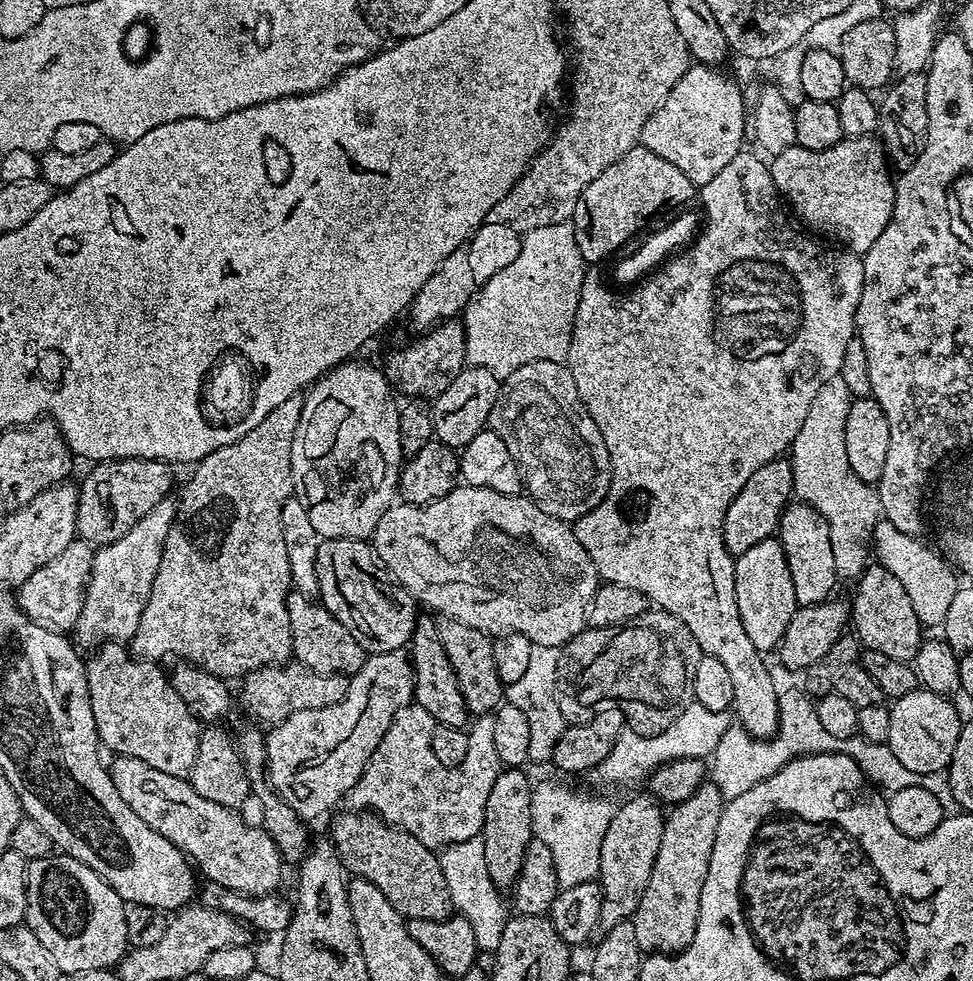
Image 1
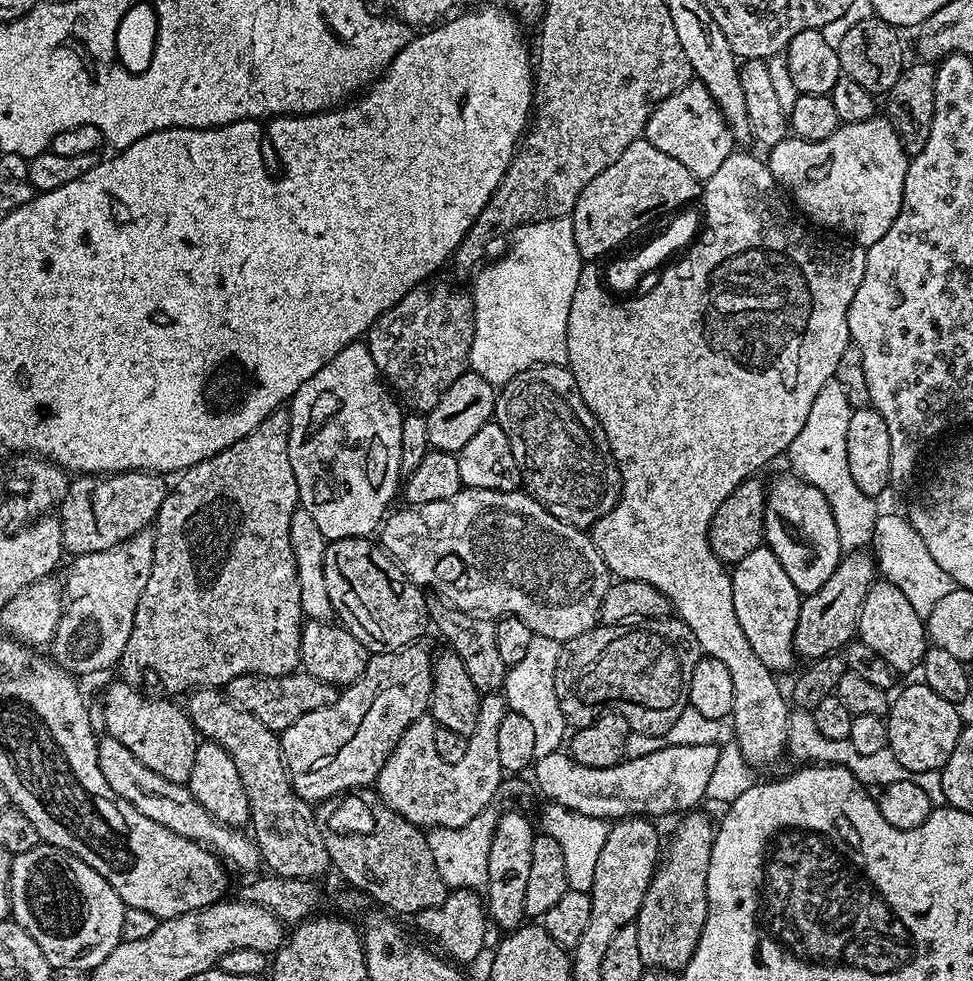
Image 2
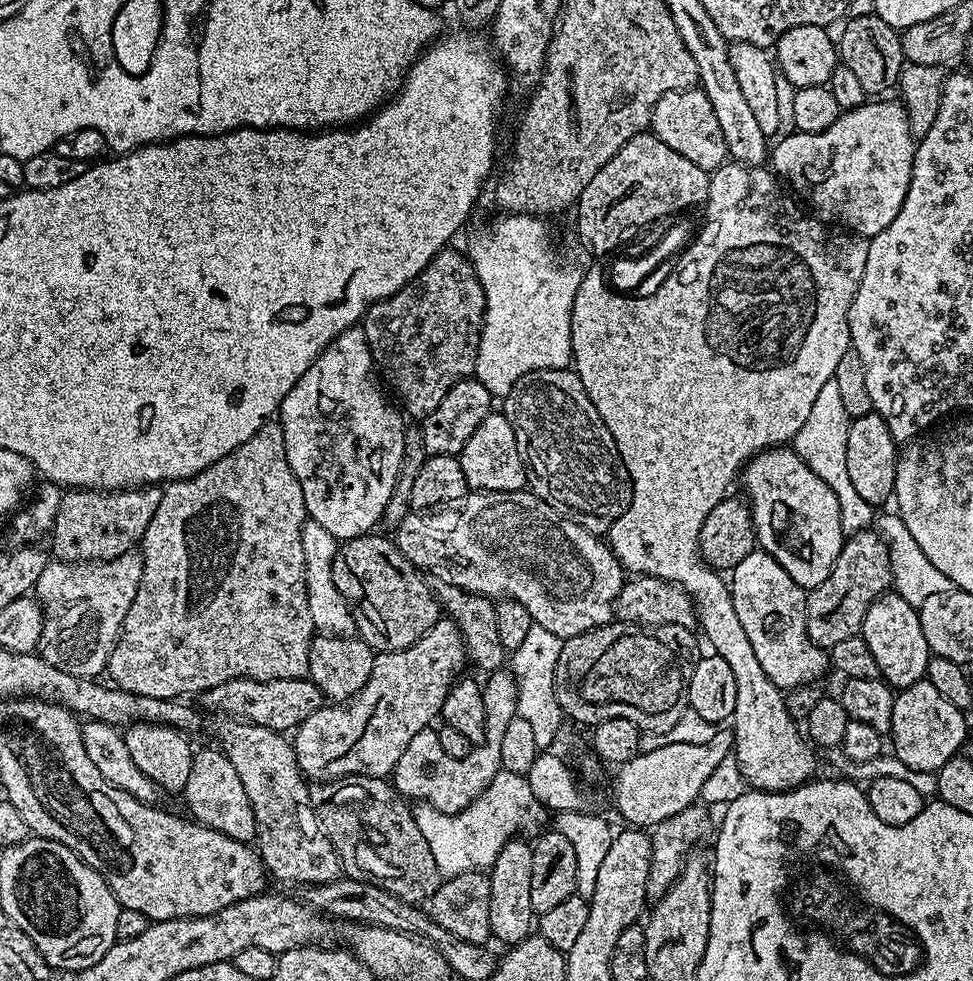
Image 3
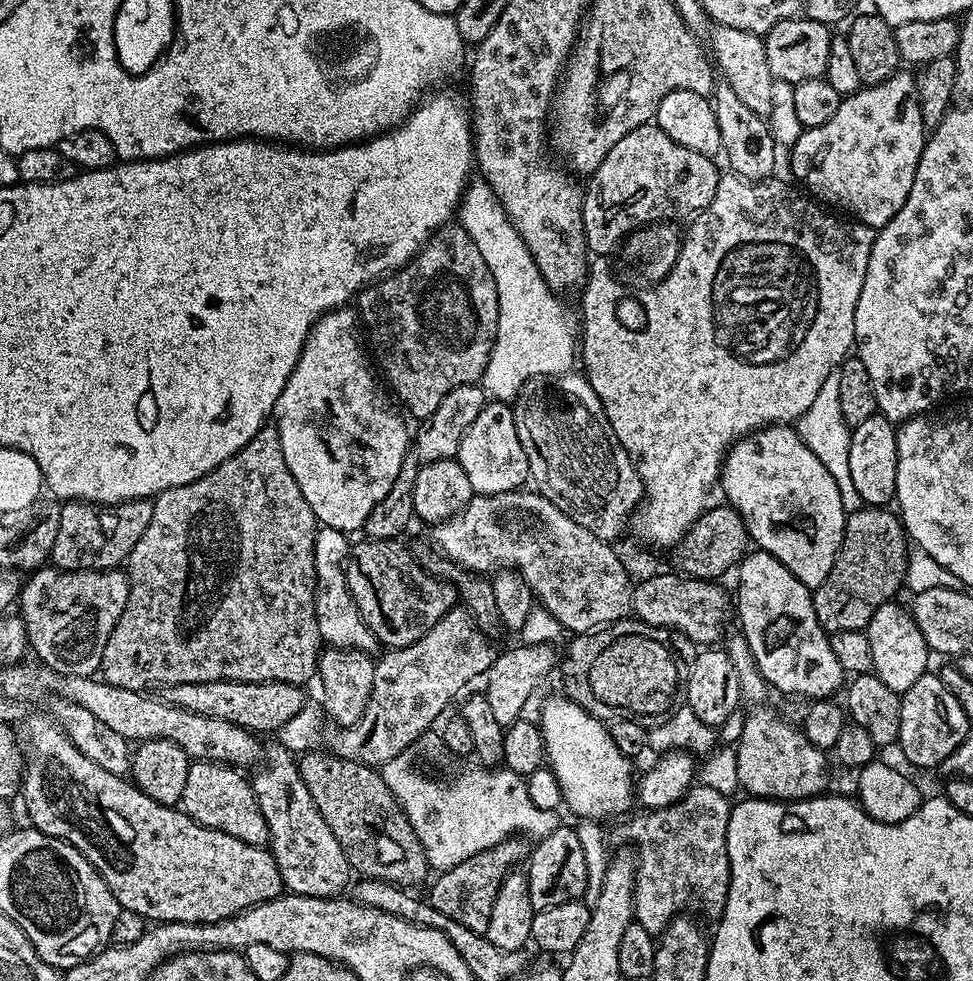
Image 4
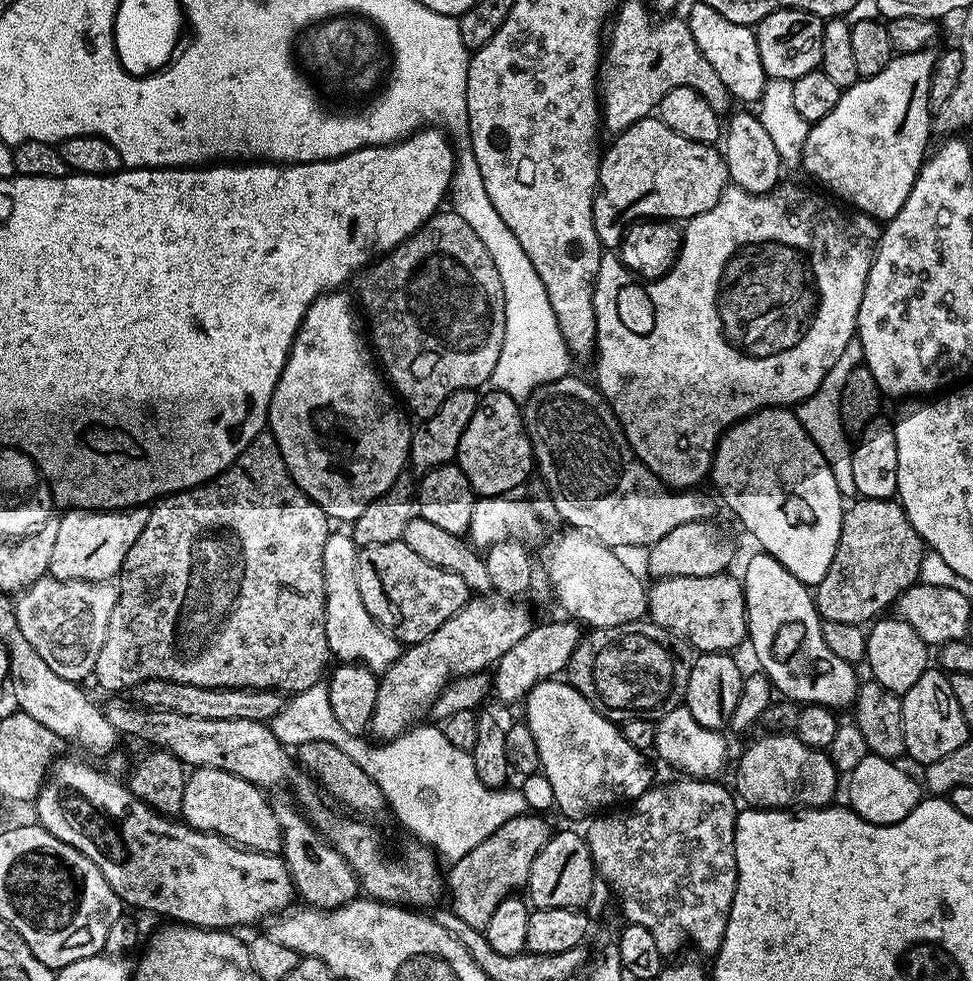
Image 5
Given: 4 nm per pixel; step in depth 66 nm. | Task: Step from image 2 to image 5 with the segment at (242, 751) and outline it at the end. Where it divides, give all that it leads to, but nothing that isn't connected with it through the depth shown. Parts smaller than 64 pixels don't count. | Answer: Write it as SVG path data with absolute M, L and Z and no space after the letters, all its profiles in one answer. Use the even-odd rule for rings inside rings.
M283 792L271 797L271 808L282 830L281 855L291 875L296 893L309 907L318 909L336 909L357 899L360 894L359 880L351 866L297 806L295 799Z

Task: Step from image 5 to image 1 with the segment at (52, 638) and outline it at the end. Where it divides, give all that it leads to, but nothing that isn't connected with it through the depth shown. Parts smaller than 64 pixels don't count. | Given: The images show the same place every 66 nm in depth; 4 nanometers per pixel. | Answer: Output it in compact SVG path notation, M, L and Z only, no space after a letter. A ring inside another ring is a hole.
M172 498L158 502L158 506L154 506L146 518L138 518L136 525L122 534L122 538L95 549L81 613L74 627L74 640L81 649L95 650L109 642L131 641L138 630L142 610L146 610L158 574L158 562L162 562L166 534L176 521L176 505L177 501Z

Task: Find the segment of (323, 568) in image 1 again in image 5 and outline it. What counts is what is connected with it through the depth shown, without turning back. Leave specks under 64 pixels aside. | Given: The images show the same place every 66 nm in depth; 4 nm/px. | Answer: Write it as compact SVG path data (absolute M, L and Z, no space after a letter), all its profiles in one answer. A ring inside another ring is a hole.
M403 540L382 542L382 546L360 548L356 554L356 577L358 594L362 594L366 610L370 610L372 617L404 646L411 646L430 638L430 634L434 634L434 630L438 630L438 626L442 626L446 618L458 614L458 610L462 610L462 606L466 606L470 599L466 582L458 574L442 570L442 566L430 566L426 558L414 554L414 550L410 550L410 546L406 546Z

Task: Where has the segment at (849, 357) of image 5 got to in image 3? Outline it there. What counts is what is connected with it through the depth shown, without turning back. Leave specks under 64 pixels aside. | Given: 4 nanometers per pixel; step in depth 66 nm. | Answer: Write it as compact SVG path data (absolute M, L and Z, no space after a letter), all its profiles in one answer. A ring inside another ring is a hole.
M833 379L822 386L822 391L810 409L810 415L806 422L802 422L802 430L798 430L794 441L794 451L802 458L802 462L806 462L806 466L810 466L810 470L814 470L814 474L818 474L818 478L822 478L822 482L834 490L834 498L838 498L842 530L846 534L871 529L874 524L873 504L866 502L866 498L854 490L850 474L846 474L846 434L849 423L850 417L842 406L842 397L838 395L838 382Z

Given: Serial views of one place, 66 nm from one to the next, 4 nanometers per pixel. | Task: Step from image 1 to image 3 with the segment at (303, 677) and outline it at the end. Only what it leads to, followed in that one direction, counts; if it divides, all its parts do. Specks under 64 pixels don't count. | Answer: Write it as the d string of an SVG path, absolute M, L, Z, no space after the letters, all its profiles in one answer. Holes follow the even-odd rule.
M234 678L230 682L222 682L222 686L210 686L210 690L199 693L198 700L201 704L199 707L205 713L221 712L221 717L254 723L283 734L299 728L302 722L306 722L306 718L310 718L310 714L314 714L314 710L318 710L325 703L324 695L318 690L318 686L307 678Z

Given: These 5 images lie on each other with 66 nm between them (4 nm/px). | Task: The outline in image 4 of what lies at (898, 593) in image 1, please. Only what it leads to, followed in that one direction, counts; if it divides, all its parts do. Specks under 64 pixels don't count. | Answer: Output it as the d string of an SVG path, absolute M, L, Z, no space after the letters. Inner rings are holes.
M889 602L874 610L874 618L870 618L867 626L870 638L870 654L872 655L872 672L890 686L890 690L903 694L918 682L929 671L928 656L930 649L918 622L914 622L911 611L897 602Z

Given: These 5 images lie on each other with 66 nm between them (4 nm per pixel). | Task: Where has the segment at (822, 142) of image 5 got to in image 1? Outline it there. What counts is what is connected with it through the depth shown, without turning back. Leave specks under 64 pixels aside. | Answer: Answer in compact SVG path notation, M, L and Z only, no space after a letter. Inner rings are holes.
M875 135L845 138L830 146L830 150L806 150L799 146L782 150L782 154L771 157L770 167L776 191L786 201L787 207L793 213L796 211L810 227L833 236L836 239L833 241L847 251L857 254L868 252L870 246L878 242L882 230L886 230L886 222L890 222L890 214L894 210L896 185L890 157Z

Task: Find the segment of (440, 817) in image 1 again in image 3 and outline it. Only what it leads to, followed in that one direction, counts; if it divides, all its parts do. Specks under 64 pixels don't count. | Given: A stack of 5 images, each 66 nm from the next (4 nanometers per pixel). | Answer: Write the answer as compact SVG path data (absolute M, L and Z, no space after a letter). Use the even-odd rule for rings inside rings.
M508 670L491 673L485 680L488 681L482 684L486 706L483 744L475 745L466 758L448 762L442 744L438 741L437 731L432 728L419 731L406 746L392 775L392 784L400 796L430 804L444 813L457 814L490 786L494 776L501 770L503 734L517 715L518 686L515 676Z

